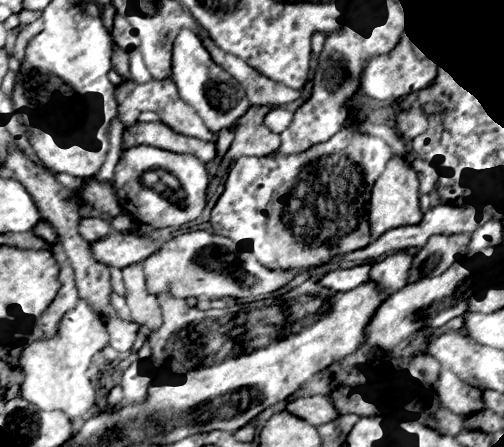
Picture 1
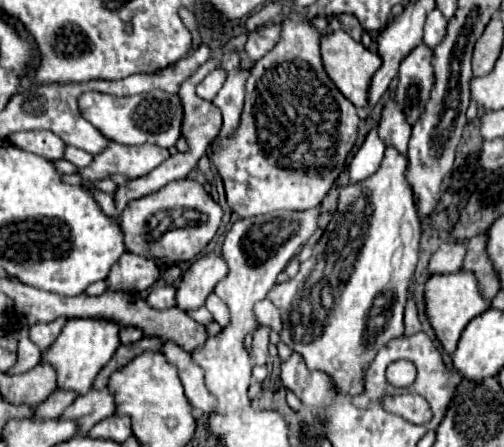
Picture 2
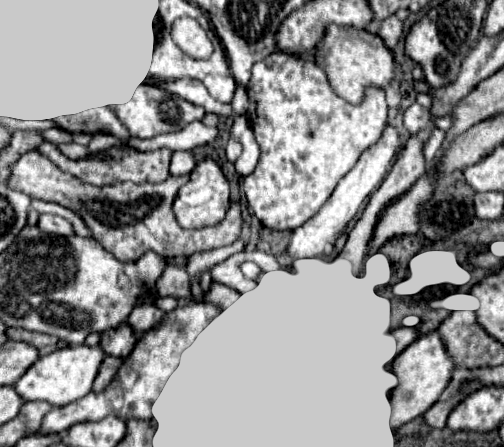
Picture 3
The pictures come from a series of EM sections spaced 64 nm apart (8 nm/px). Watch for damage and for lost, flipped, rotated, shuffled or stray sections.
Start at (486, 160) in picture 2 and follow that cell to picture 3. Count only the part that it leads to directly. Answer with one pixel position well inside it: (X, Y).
(488, 205)

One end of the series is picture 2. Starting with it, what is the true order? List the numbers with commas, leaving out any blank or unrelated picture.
2, 1, 3

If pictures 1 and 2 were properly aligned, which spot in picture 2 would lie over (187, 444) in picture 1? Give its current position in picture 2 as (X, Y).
(376, 380)

